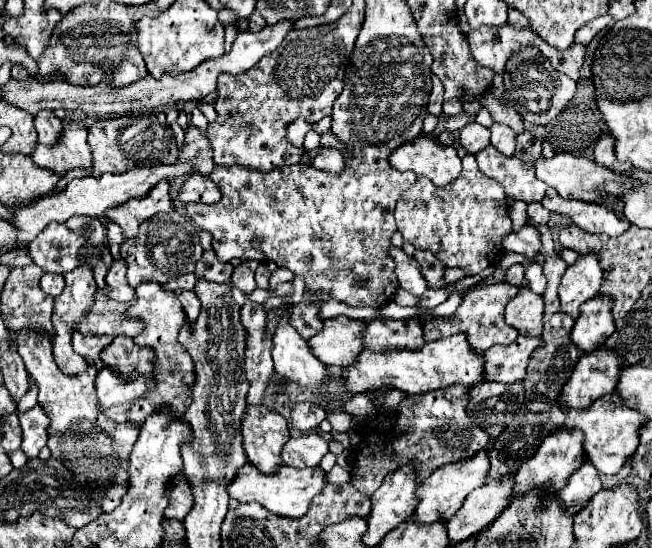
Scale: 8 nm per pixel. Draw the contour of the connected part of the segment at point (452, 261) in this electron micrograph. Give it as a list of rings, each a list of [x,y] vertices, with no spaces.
[[[466,155],[460,177],[446,189],[438,189],[426,177],[418,177],[394,209],[398,231],[416,249],[432,251],[446,267],[460,267],[470,275],[482,273],[500,259],[500,243],[512,231],[506,193],[498,181],[480,173],[474,155]]]

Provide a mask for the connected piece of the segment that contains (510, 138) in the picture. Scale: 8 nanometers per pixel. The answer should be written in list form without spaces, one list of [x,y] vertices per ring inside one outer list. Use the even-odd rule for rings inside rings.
[[[494,123],[494,125],[490,127],[490,131],[492,131],[490,145],[492,145],[492,147],[496,147],[496,149],[498,149],[502,155],[506,155],[506,157],[514,155],[514,147],[516,147],[516,133],[514,133],[510,127],[502,125],[502,123]]]

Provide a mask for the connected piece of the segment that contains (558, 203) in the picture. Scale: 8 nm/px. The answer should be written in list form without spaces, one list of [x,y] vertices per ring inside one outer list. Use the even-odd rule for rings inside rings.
[[[554,189],[546,191],[542,205],[548,211],[556,211],[570,217],[572,223],[576,223],[580,229],[588,233],[604,233],[618,237],[630,227],[630,223],[624,217],[618,217],[610,207],[574,199],[562,199]]]

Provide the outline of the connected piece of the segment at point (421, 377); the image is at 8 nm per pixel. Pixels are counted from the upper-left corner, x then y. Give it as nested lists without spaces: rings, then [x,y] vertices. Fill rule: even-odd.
[[[464,333],[428,341],[424,343],[422,349],[414,351],[410,349],[372,351],[364,347],[362,353],[358,353],[358,357],[354,359],[354,365],[342,367],[342,377],[350,393],[368,393],[388,387],[388,389],[400,389],[408,395],[420,395],[448,387],[452,383],[462,383],[472,387],[482,379],[482,355],[470,349]]]

